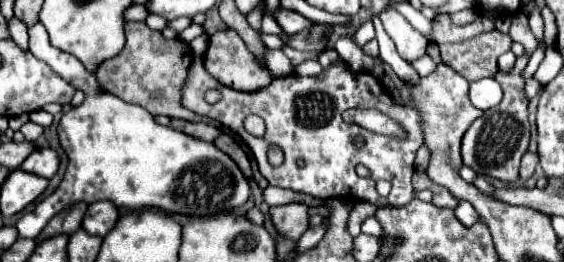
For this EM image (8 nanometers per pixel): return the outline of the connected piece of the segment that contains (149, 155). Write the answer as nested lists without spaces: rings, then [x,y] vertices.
[[[39,22],[29,28],[29,50],[75,90],[81,90],[85,100],[61,118],[61,128],[57,126],[59,144],[69,158],[67,170],[57,190],[19,218],[17,230],[21,238],[35,240],[59,210],[77,202],[111,200],[117,208],[157,208],[181,216],[215,216],[241,208],[247,202],[251,194],[249,182],[227,154],[211,142],[157,124],[145,108],[127,104],[103,90],[95,74],[75,56],[51,46],[49,34]]]

